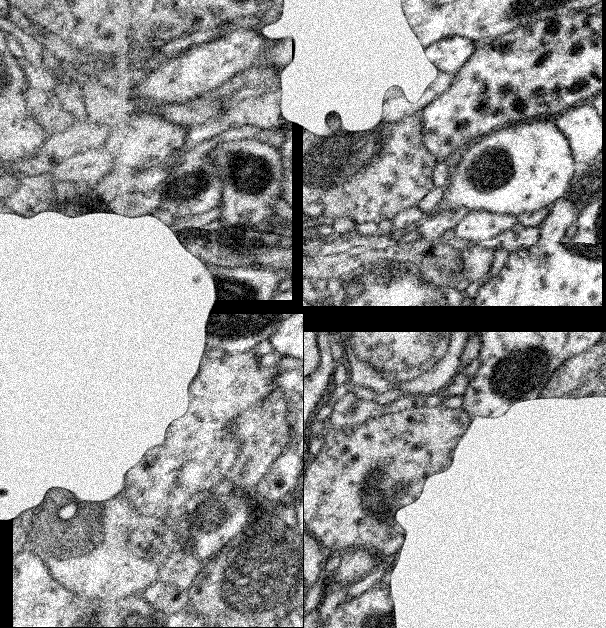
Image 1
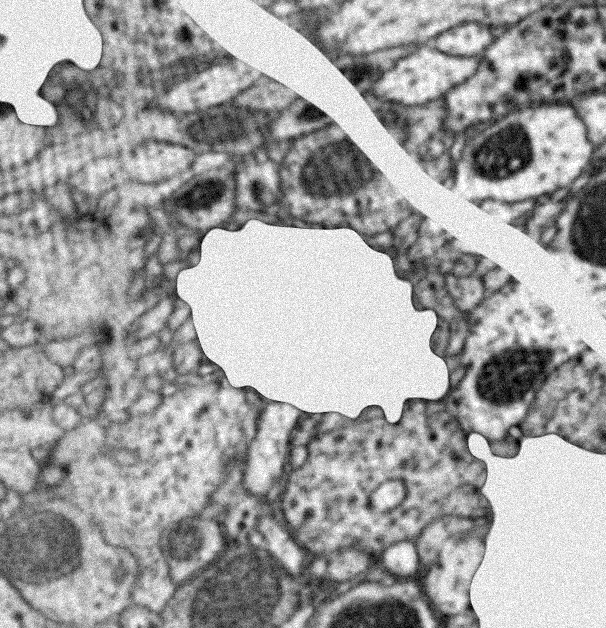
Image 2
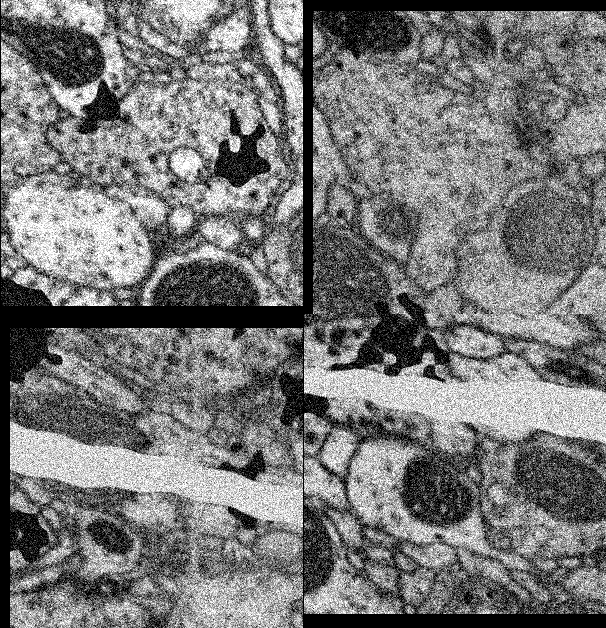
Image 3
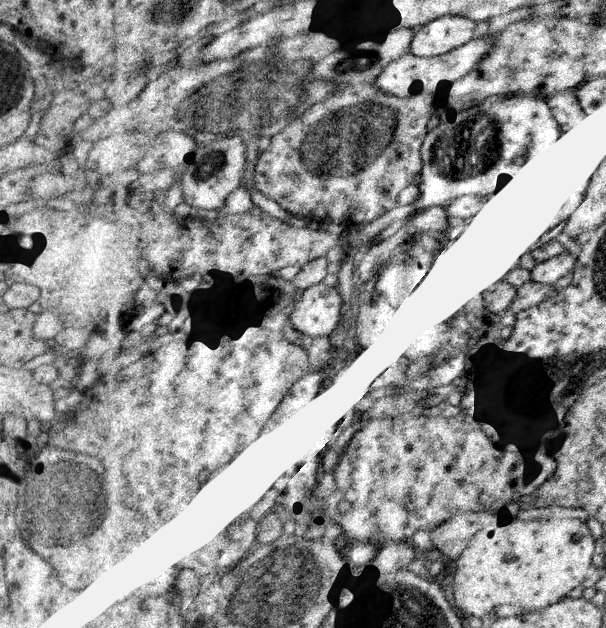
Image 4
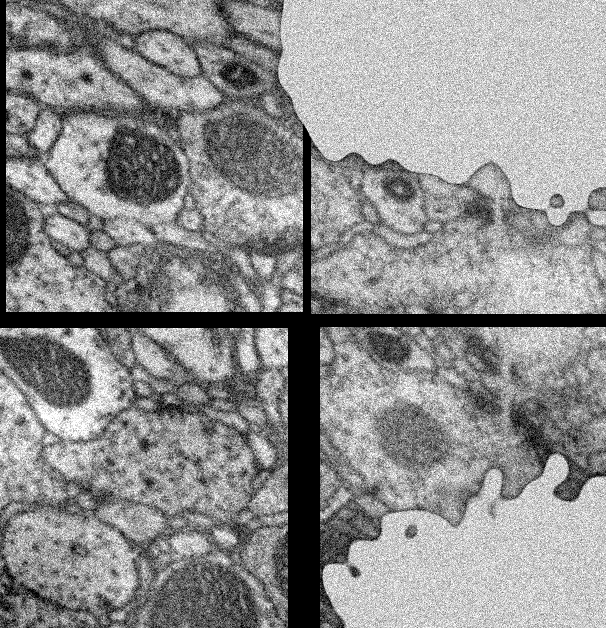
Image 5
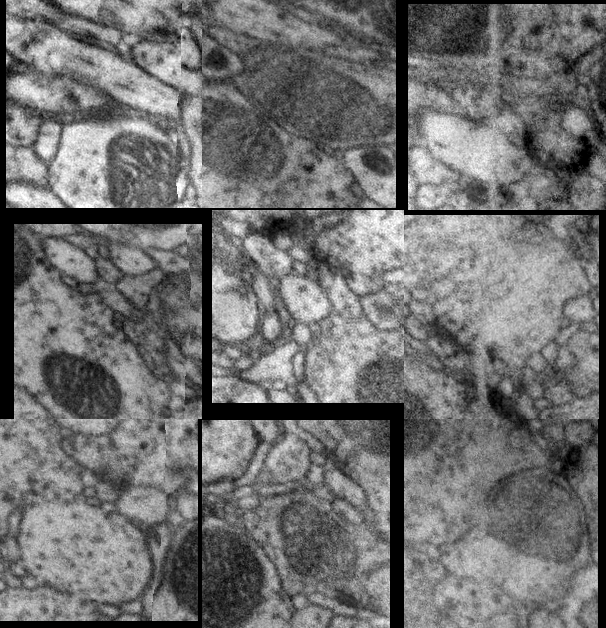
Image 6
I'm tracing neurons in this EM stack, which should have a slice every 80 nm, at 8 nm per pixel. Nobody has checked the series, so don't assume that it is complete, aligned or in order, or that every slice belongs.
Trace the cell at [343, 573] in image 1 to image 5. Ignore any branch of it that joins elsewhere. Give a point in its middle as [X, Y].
[187, 545]

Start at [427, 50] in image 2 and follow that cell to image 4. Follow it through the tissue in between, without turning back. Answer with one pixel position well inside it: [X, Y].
[404, 78]

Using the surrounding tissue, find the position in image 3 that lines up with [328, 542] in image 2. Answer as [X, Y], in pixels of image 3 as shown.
[244, 211]

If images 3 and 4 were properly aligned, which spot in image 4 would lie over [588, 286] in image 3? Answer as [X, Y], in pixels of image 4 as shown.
[26, 556]

